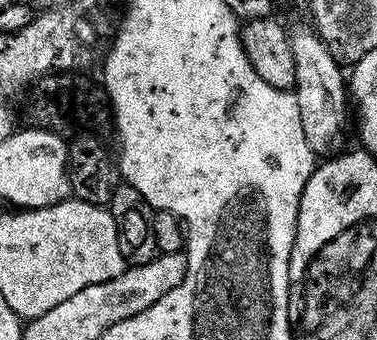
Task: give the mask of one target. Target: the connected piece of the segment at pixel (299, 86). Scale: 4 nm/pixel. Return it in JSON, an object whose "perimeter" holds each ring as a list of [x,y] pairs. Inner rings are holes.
{"perimeter":[[[306,25],[289,30],[292,59],[296,59],[293,94],[300,107],[300,127],[304,127],[308,147],[316,155],[330,155],[343,148],[342,123],[346,117],[346,103],[348,107],[348,81],[344,71],[342,75],[343,66],[330,54],[317,32]]]}

